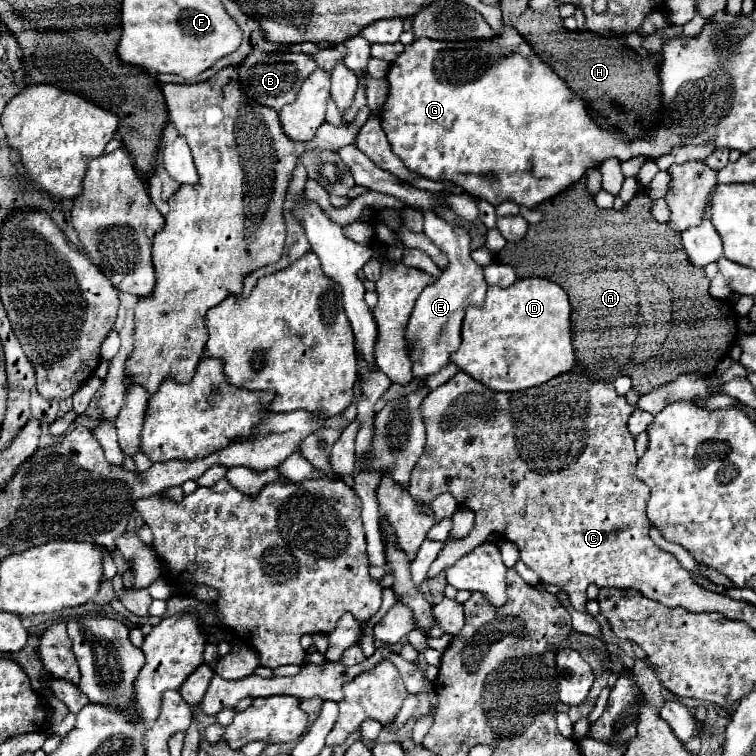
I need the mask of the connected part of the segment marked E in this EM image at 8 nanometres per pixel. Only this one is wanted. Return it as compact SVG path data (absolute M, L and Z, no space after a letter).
M424 210L421 213L424 215L424 235L448 255L450 265L434 281L434 285L428 285L420 293L410 317L410 325L406 329L406 339L414 347L410 351L412 373L418 379L438 373L448 363L450 353L454 353L460 347L460 325L464 319L464 311L472 305L482 305L486 289L488 289L482 267L476 265L474 259L470 257L468 229L454 227L454 223L446 223L446 219L438 217L430 210Z

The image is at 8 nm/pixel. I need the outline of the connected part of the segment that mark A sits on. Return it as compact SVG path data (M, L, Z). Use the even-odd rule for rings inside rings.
M578 181L574 187L538 205L538 209L544 211L544 219L530 225L522 241L508 241L496 255L500 263L512 265L520 279L544 277L558 283L568 293L572 303L574 353L584 375L604 383L612 383L616 377L626 375L632 379L632 389L638 395L650 393L658 385L670 383L684 373L710 377L716 365L726 357L738 333L732 303L728 305L726 301L710 297L710 281L704 269L696 271L690 265L678 231L668 223L652 219L650 201L648 193L642 191L620 211L600 209L586 193L584 181Z

